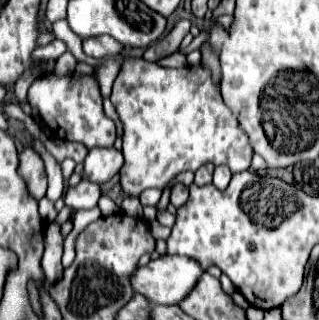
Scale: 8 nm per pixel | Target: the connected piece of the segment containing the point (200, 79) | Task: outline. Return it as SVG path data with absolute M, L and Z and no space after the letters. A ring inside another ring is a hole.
M66 19L53 23L53 32L55 38L65 42L67 50L73 54L77 62L86 62L94 69L97 69L97 64L108 61L108 59L122 63L120 73L114 81L110 101L124 127L122 153L124 153L126 163L120 169L120 187L126 195L138 197L148 187L166 187L168 181L172 181L178 173L196 171L204 163L228 165L232 173L238 173L238 171L244 171L250 167L252 153L250 153L248 137L240 131L238 123L234 127L234 115L224 105L220 91L218 91L218 87L214 87L210 71L204 65L196 65L196 67L186 65L180 68L162 67L156 63L148 63L142 57L124 55L124 53L104 57L104 59L94 59L83 52L82 39L70 29Z

